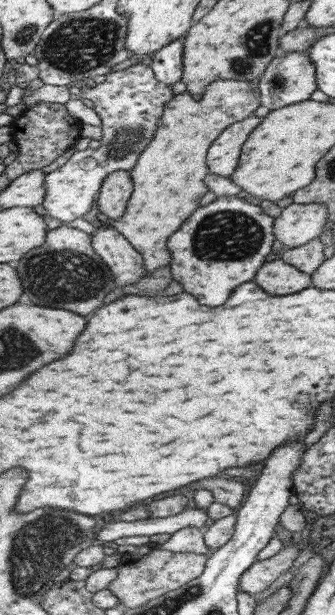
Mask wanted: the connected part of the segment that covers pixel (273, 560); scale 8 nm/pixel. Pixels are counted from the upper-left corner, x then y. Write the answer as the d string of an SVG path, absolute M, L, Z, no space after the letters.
M286 546L268 559L255 560L246 571L242 572L237 589L253 596L264 591L272 581L278 579L280 574L286 572L298 553L296 546Z

